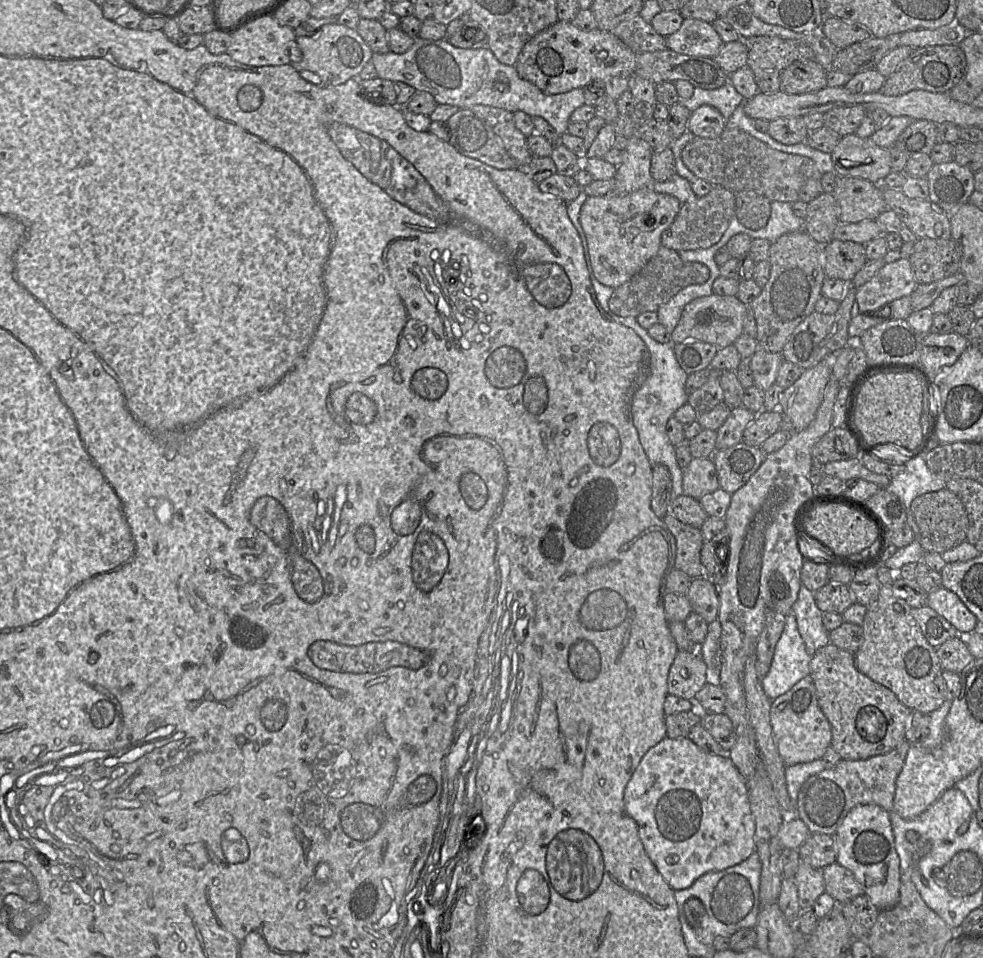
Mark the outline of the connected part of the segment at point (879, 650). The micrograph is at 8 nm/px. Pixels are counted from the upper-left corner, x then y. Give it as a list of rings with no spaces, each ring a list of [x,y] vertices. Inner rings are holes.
[[[882,585],[875,602],[867,607],[867,612],[861,625],[864,640],[854,653],[856,668],[874,682],[890,689],[899,701],[912,711],[930,714],[937,710],[946,700],[946,683],[942,676],[936,649],[932,647],[923,635],[920,626],[912,616],[912,608],[897,595],[891,585]]]

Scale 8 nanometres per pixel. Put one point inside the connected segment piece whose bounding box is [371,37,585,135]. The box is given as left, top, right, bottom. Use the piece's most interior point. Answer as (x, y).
(460, 77)

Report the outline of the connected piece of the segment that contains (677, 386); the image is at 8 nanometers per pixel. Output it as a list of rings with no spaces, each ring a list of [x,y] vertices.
[[[593,272],[590,273],[590,279],[595,290],[596,297],[602,308],[615,322],[634,330],[647,346],[650,360],[650,373],[632,398],[632,420],[637,429],[640,443],[652,468],[654,465],[664,465],[670,472],[672,480],[672,497],[680,496],[683,494],[683,474],[676,459],[675,446],[670,442],[667,436],[666,424],[674,415],[676,410],[687,403],[688,395],[685,391],[685,382],[688,375],[678,364],[672,344],[658,343],[649,335],[646,329],[639,325],[635,317],[621,317],[613,314],[608,307],[608,301],[614,289],[599,282],[595,278]]]

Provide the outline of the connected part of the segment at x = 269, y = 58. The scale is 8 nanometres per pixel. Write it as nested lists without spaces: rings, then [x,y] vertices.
[[[274,16],[258,17],[242,23],[231,31],[231,44],[227,54],[237,62],[249,66],[278,66],[292,63],[289,56],[290,42],[295,41],[293,28],[283,26]]]

